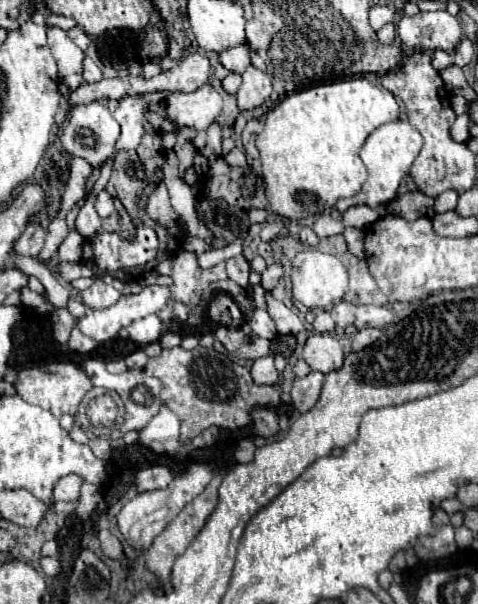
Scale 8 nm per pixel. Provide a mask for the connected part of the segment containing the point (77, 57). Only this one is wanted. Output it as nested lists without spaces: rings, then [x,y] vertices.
[[[52,27],[48,31],[48,45],[52,49],[52,55],[58,65],[58,77],[64,85],[70,89],[76,89],[78,85],[84,83],[82,79],[82,61],[84,61],[84,51],[66,35],[66,31]]]

